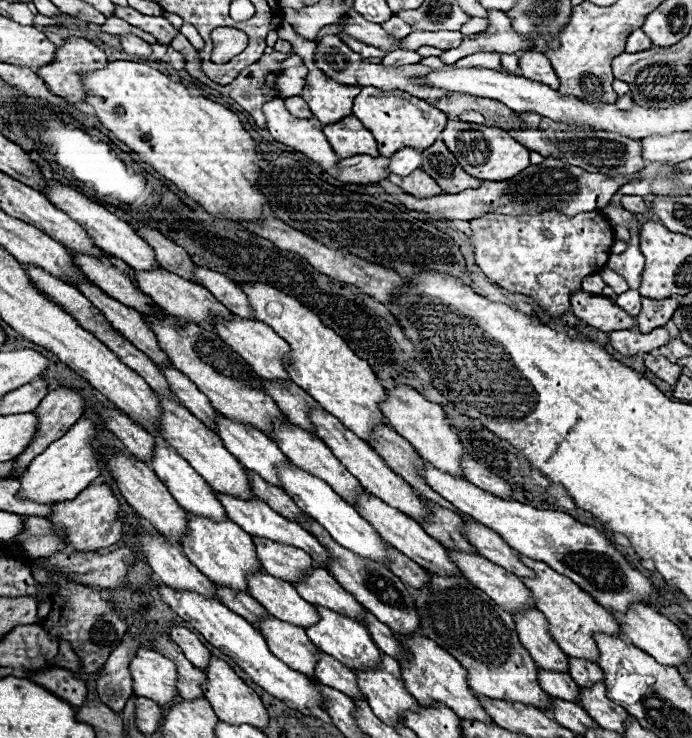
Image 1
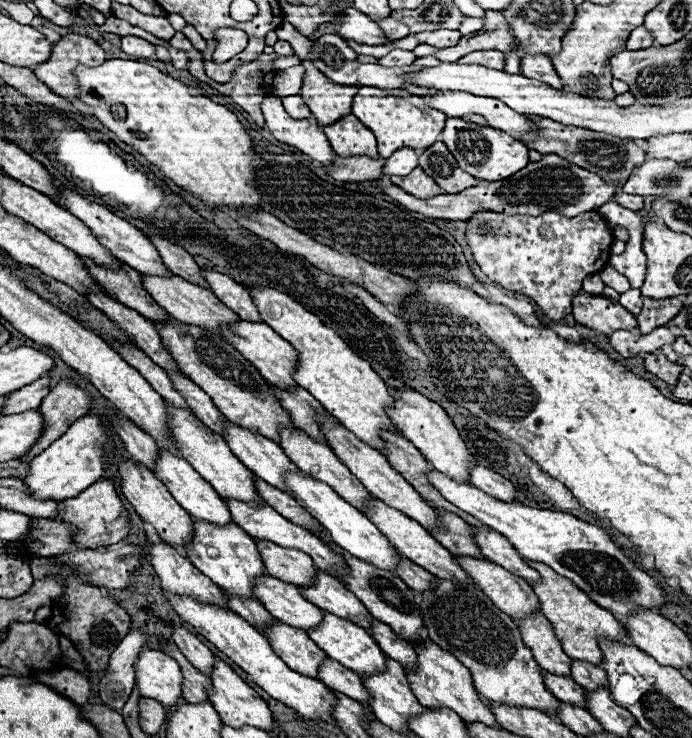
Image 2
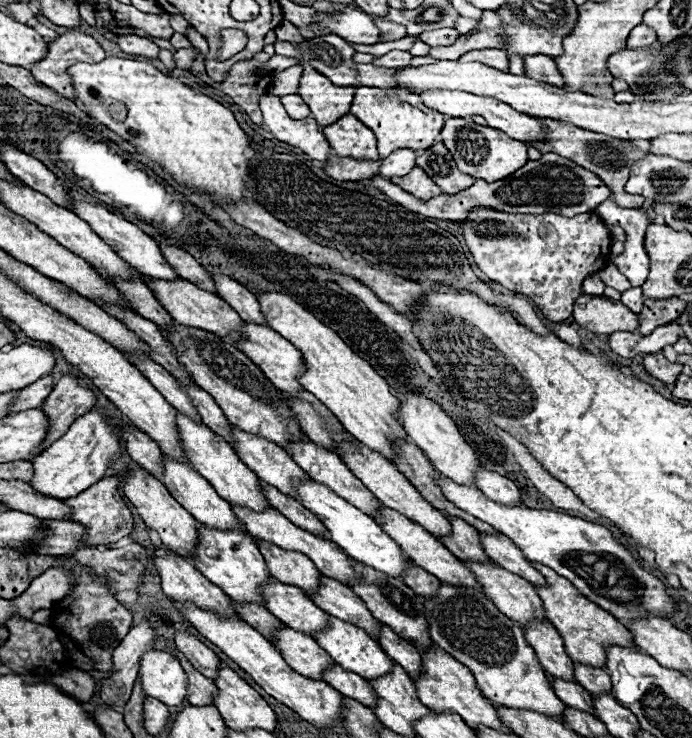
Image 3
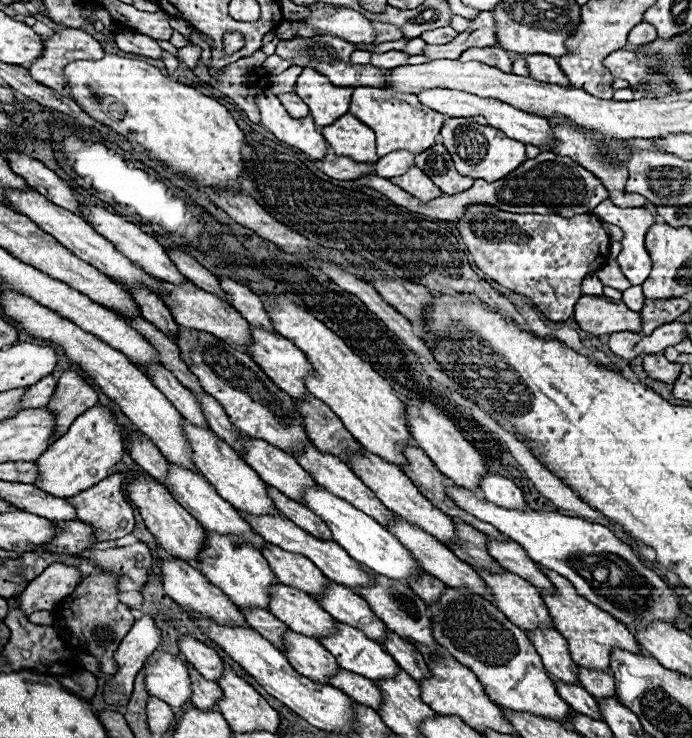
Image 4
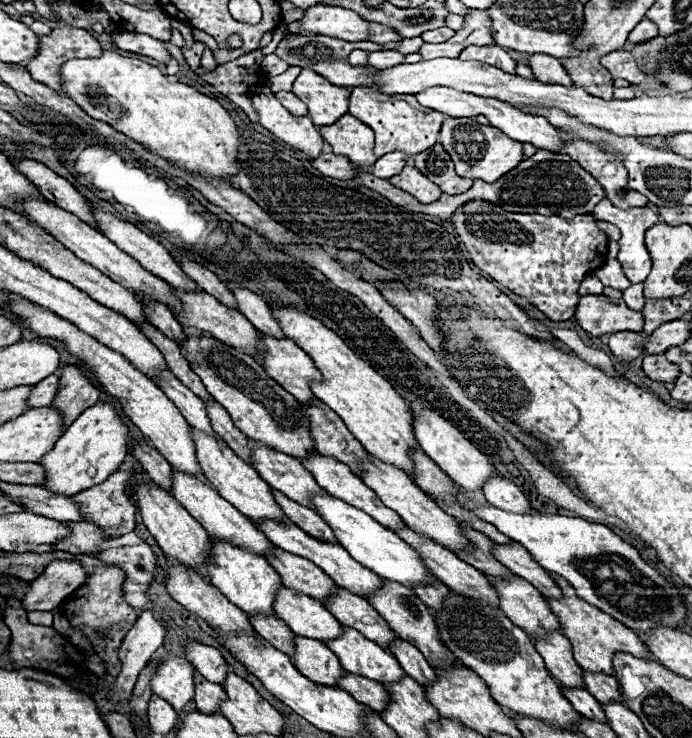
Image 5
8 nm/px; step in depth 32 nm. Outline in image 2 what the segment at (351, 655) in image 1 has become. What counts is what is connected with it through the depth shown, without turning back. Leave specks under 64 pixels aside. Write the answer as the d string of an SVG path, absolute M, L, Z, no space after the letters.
M324 612L324 624L320 628L314 628L308 632L308 636L336 662L340 662L344 668L360 674L360 676L374 676L380 672L386 672L386 656L380 652L380 646L374 642L374 638L360 626L352 624L350 620L338 618L330 612Z

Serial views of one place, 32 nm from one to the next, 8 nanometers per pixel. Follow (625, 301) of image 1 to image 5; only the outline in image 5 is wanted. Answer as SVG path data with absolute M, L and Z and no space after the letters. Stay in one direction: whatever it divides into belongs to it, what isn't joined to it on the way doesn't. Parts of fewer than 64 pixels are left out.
M632 284L630 288L624 290L624 302L628 304L628 308L632 310L642 310L644 308L644 296L642 296L644 286L642 284Z

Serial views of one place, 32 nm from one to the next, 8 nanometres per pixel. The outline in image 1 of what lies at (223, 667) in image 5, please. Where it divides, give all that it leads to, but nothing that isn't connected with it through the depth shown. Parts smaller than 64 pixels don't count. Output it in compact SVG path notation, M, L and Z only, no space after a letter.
M172 626L172 630L170 630L170 638L182 648L184 656L186 656L196 668L202 668L202 672L206 672L204 668L208 668L212 654L210 654L210 650L198 640L196 634L192 634L188 628Z

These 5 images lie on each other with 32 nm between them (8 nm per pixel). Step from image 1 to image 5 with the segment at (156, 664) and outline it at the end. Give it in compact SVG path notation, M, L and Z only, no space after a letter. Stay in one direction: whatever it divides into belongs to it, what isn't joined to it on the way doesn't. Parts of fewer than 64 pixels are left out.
M166 656L152 678L152 690L160 698L168 700L176 710L182 710L194 696L194 674L192 662L180 656Z

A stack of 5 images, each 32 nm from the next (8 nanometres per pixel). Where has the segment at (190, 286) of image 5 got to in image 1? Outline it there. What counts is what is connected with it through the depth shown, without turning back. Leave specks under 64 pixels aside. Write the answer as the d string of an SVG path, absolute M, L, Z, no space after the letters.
M54 180L48 182L48 190L42 192L42 194L48 196L48 200L52 200L52 204L56 204L60 210L68 212L68 216L72 216L74 220L80 220L80 224L84 224L84 228L96 240L96 244L100 244L100 248L104 248L110 256L116 256L116 258L124 260L134 270L152 272L152 270L162 268L160 262L156 260L156 254L154 254L152 246L146 244L144 238L140 240L138 232L126 220L120 220L118 216L114 216L112 212L108 212L104 206L100 206L96 202L90 202L86 196L82 196L76 190L70 190L68 186L62 186L62 184L54 182Z

